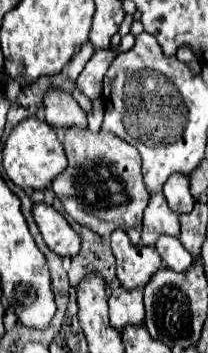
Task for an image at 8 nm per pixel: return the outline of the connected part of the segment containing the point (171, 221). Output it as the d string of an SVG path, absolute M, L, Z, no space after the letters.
M162 192L150 194L150 202L144 210L144 220L142 220L142 242L146 246L154 246L156 238L160 234L168 236L178 236L180 234L180 222L178 214L174 214L168 208L168 202Z

